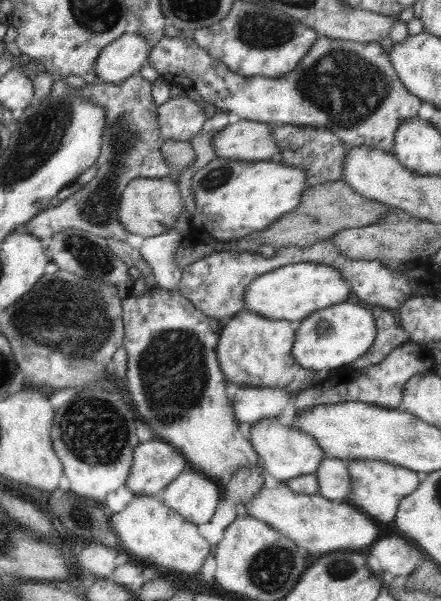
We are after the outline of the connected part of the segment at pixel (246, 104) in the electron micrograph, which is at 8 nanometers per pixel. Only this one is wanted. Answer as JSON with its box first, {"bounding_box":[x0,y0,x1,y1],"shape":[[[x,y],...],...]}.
{"bounding_box":[148,36,422,154],"shape":[[[190,36],[175,38],[165,37],[151,47],[148,64],[158,72],[160,78],[171,86],[182,87],[198,93],[198,101],[216,106],[216,113],[236,114],[241,119],[269,125],[298,127],[330,128],[343,142],[345,149],[352,150],[357,146],[379,148],[393,154],[395,131],[410,118],[418,116],[422,100],[410,94],[397,79],[390,56],[381,49],[379,42],[350,42],[320,36],[308,51],[308,55],[300,61],[294,71],[278,78],[263,76],[246,77],[228,71],[224,63],[210,57],[210,54],[193,42]]]}

